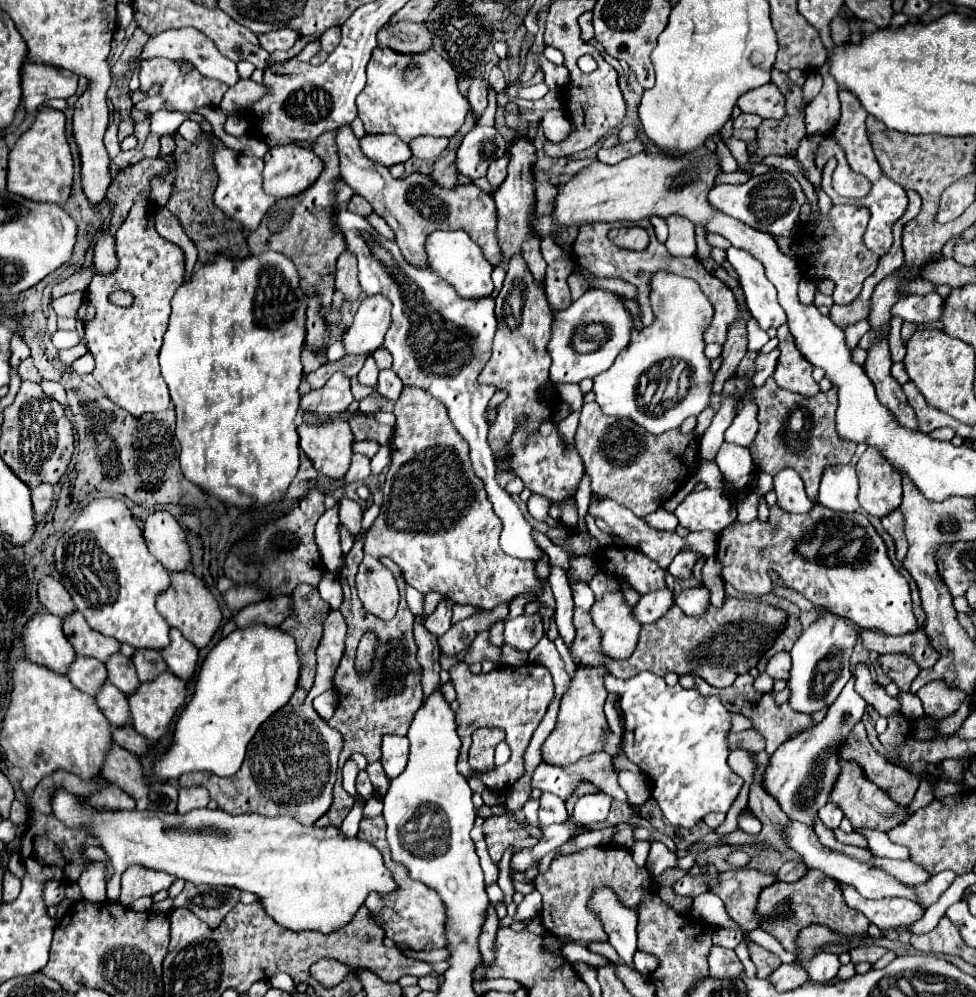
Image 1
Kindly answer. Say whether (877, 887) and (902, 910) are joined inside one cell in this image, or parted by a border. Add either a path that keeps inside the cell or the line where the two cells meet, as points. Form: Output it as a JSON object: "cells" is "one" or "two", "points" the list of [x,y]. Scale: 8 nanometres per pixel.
{"cells":"two","points":[[842,884],[851,885],[865,899],[905,898],[920,904]]}

